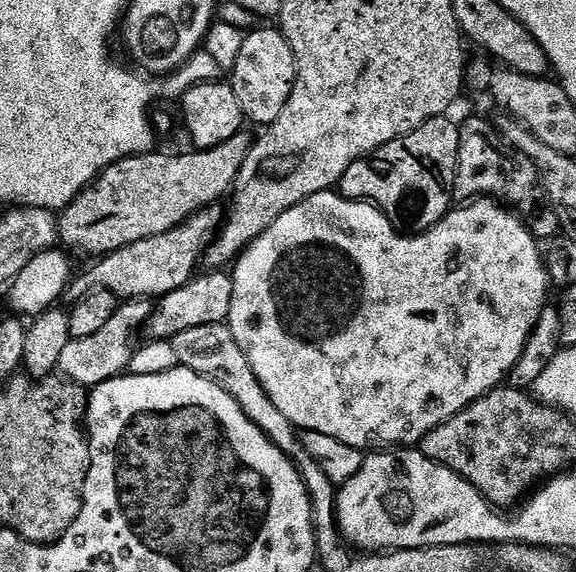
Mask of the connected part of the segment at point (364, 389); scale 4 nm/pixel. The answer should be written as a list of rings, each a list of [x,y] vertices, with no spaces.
[[[337,191],[311,195],[307,199],[303,199],[303,203],[283,211],[283,215],[279,215],[279,219],[275,219],[275,223],[271,223],[271,227],[267,227],[267,231],[263,231],[263,235],[259,235],[259,239],[251,242],[237,258],[231,269],[233,290],[231,291],[231,309],[227,324],[231,335],[235,337],[235,343],[239,343],[239,351],[243,351],[243,355],[247,355],[247,363],[251,367],[251,371],[255,371],[255,379],[259,379],[263,391],[267,391],[271,403],[275,403],[275,407],[279,407],[279,411],[283,411],[283,415],[287,415],[289,422],[297,426],[298,430],[319,431],[319,435],[331,435],[331,439],[339,439],[339,443],[347,443],[362,451],[368,450],[370,447],[417,447],[427,434],[435,431],[435,427],[447,423],[455,415],[459,415],[459,411],[463,411],[471,403],[475,403],[480,397],[491,392],[492,389],[498,388],[512,373],[515,363],[519,361],[519,355],[523,353],[527,339],[533,333],[533,326],[541,317],[541,310],[546,308],[545,296],[548,295],[549,289],[551,290],[549,274],[545,271],[543,253],[540,248],[537,250],[537,244],[539,244],[538,238],[531,232],[530,226],[516,212],[510,211],[504,204],[492,199],[474,199],[460,207],[450,208],[449,214],[439,223],[435,223],[435,227],[431,227],[426,233],[402,235],[381,214],[376,205],[371,205],[367,201],[349,201]]]

